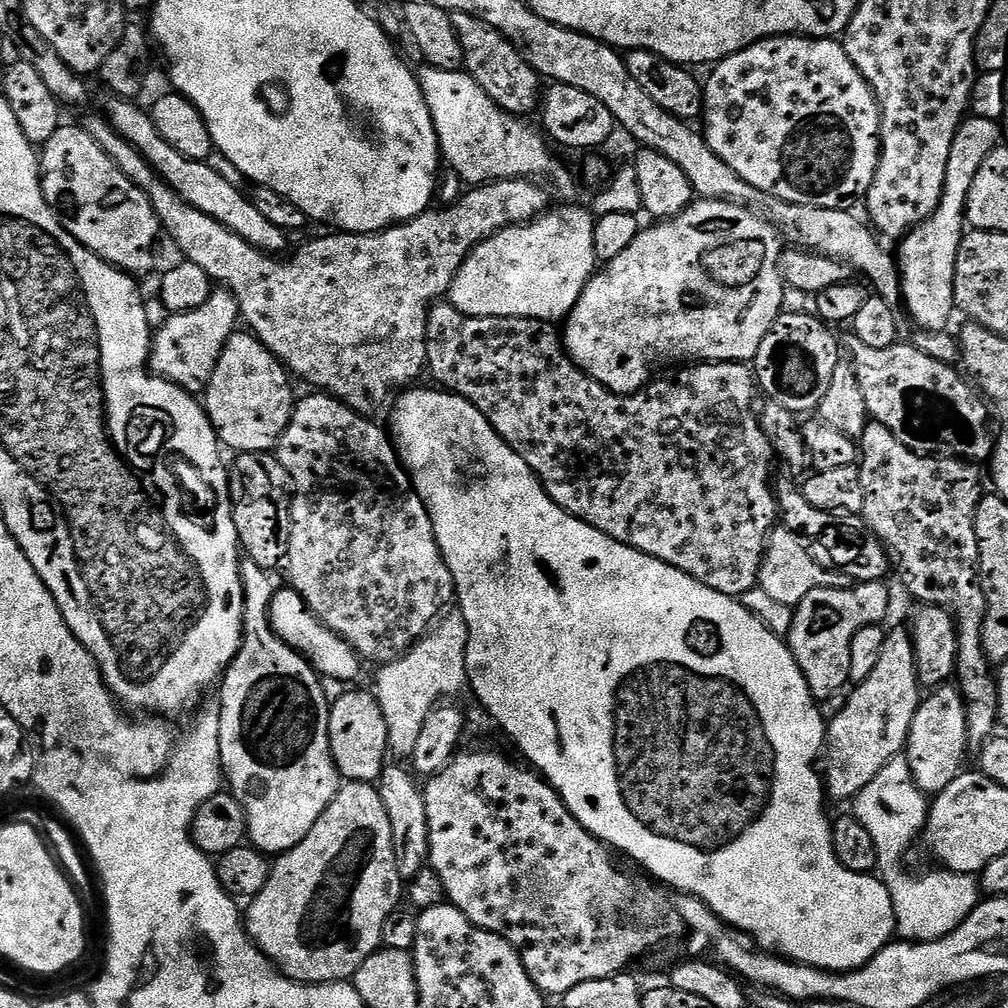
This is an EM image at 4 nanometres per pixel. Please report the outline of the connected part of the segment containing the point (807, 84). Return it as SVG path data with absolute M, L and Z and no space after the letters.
M769 36L766 40L760 40L757 44L746 46L734 54L730 54L724 60L719 61L711 69L708 81L703 81L704 111L702 113L702 131L704 141L750 186L762 190L773 200L784 200L788 204L801 204L811 208L825 208L826 210L851 209L852 200L867 197L870 182L874 182L874 174L880 161L880 104L876 95L872 93L872 87L862 78L858 66L850 62L843 43L836 38L813 38L811 36Z

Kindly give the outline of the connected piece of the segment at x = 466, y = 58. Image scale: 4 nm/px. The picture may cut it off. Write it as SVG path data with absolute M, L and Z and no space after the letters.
M454 12L451 13L451 18L454 34L458 34L463 67L468 75L474 78L474 82L478 82L478 86L482 86L482 90L486 90L486 94L490 94L493 102L498 107L503 108L505 112L521 118L527 117L527 112L535 113L542 100L542 87L540 88L542 77L540 73L534 70L534 66L530 66L530 62L526 62L526 58L522 58L519 50L501 32L494 30L476 16Z

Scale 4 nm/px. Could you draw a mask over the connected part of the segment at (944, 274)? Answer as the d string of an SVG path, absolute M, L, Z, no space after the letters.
M973 115L960 124L950 146L946 180L943 182L938 209L899 243L898 267L902 302L909 312L907 315L920 329L942 332L949 327L948 322L955 309L954 269L957 265L958 246L966 231L965 202L968 201L971 183L974 182L979 167L1001 141L999 128L997 121Z

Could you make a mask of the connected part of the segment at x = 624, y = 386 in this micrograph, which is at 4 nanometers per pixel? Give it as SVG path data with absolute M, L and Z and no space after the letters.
M703 198L693 199L690 207L682 210L669 220L661 220L653 223L653 228L645 227L618 254L618 258L607 261L588 280L588 284L582 290L578 302L574 306L572 313L566 318L566 323L562 328L562 339L564 347L568 349L568 356L576 363L577 368L581 368L590 378L602 382L612 392L617 392L619 396L630 396L634 392L646 387L653 379L651 372L652 364L659 360L684 360L680 362L752 362L755 361L756 351L766 338L770 326L774 326L776 319L781 316L784 307L785 282L780 275L780 256L782 253L782 233L767 215L758 213L751 207L736 204L732 200L705 200Z

